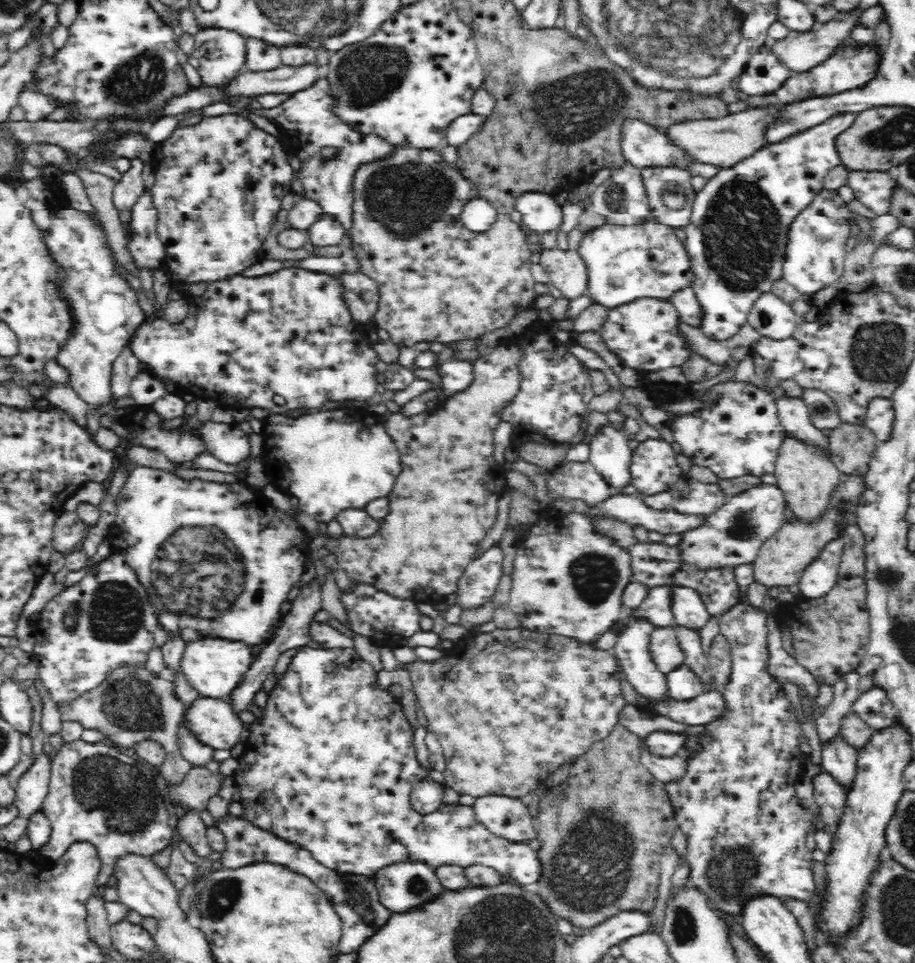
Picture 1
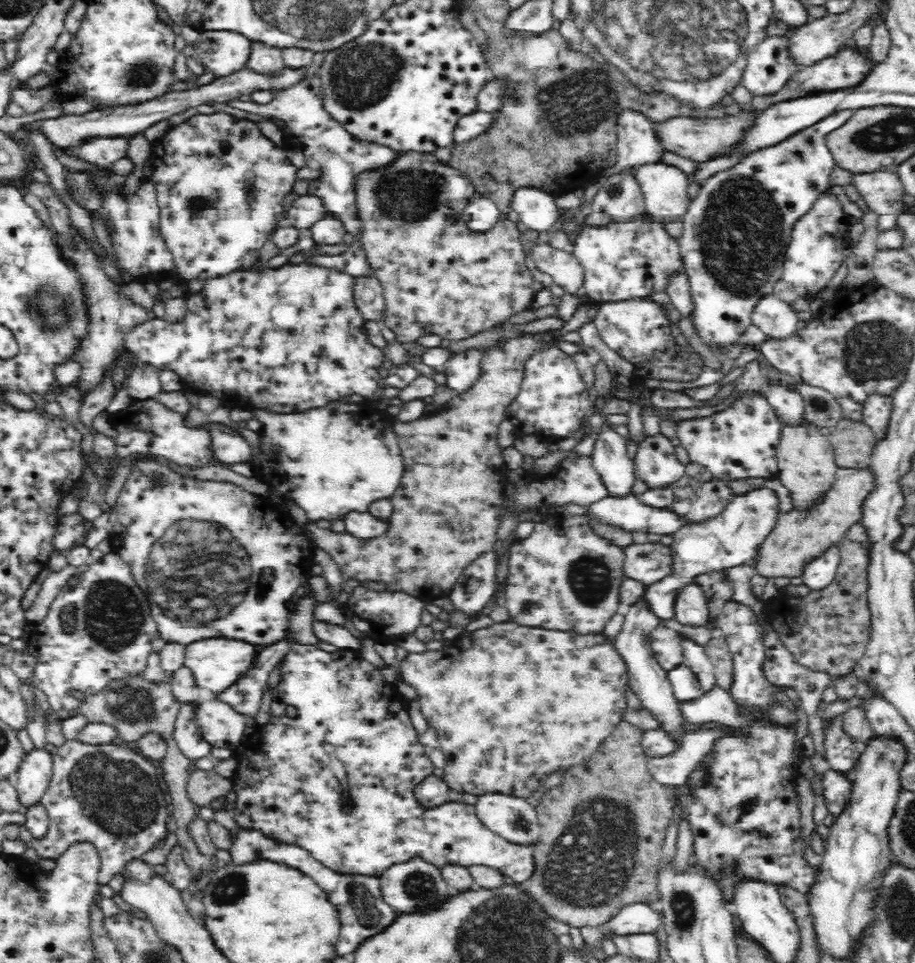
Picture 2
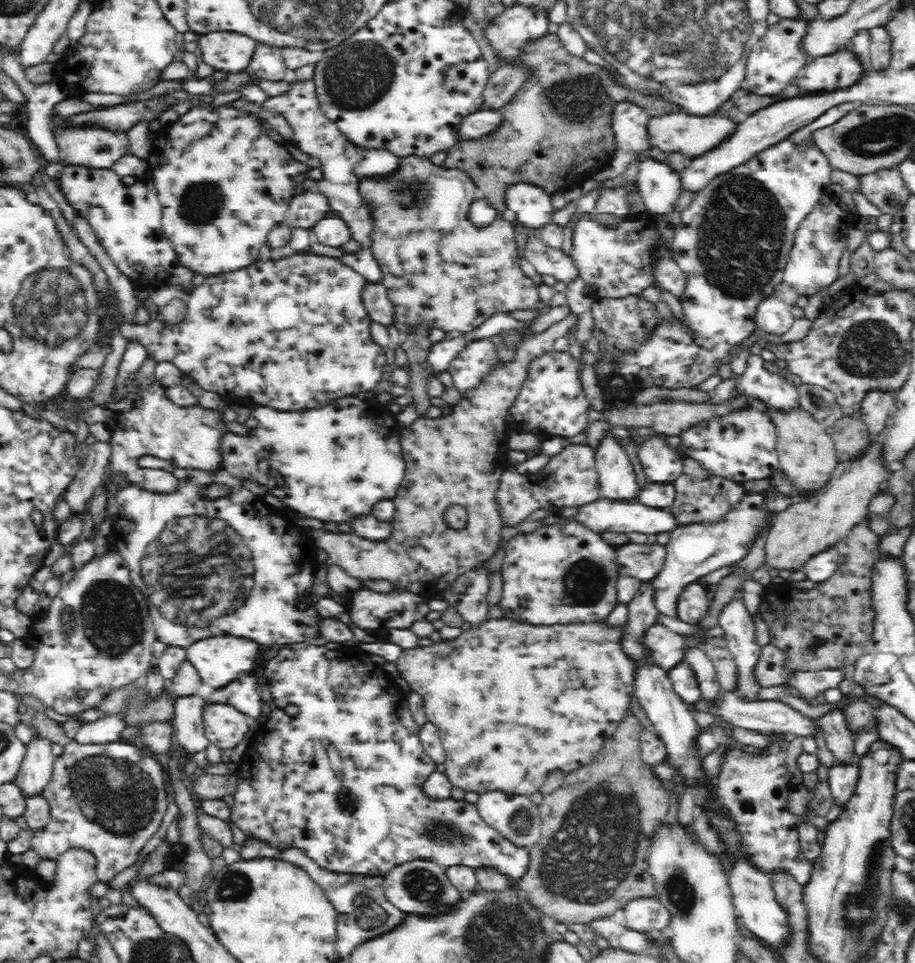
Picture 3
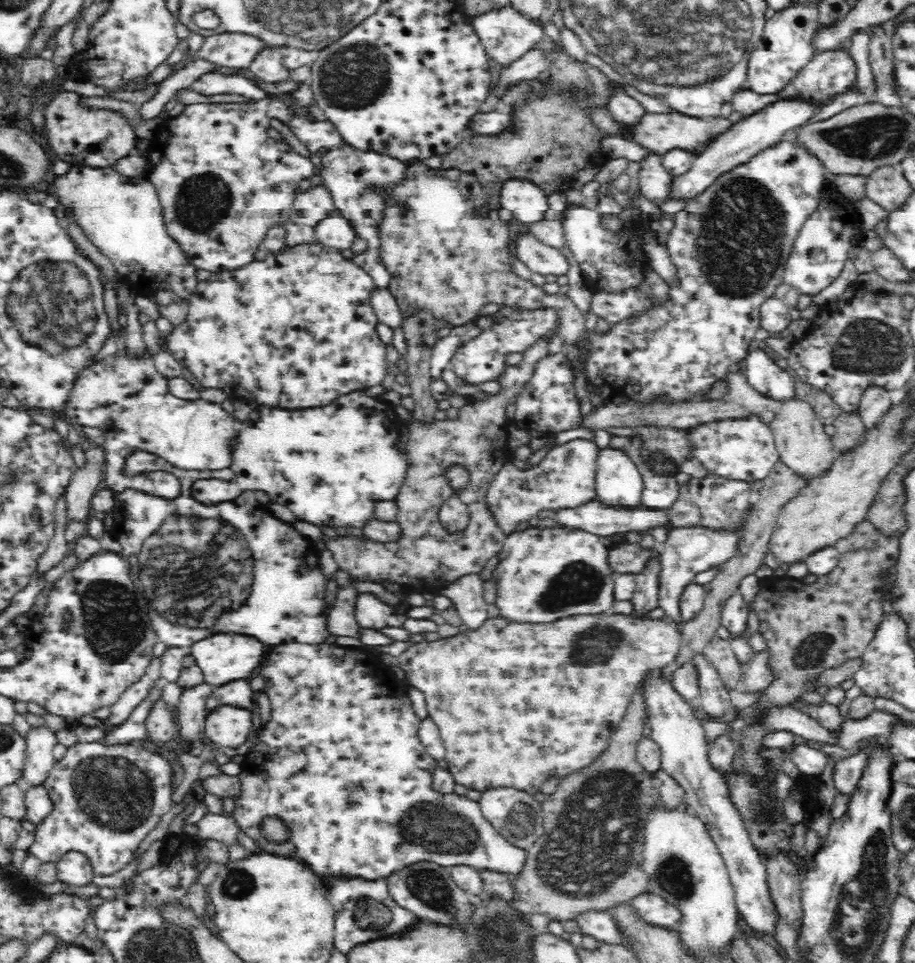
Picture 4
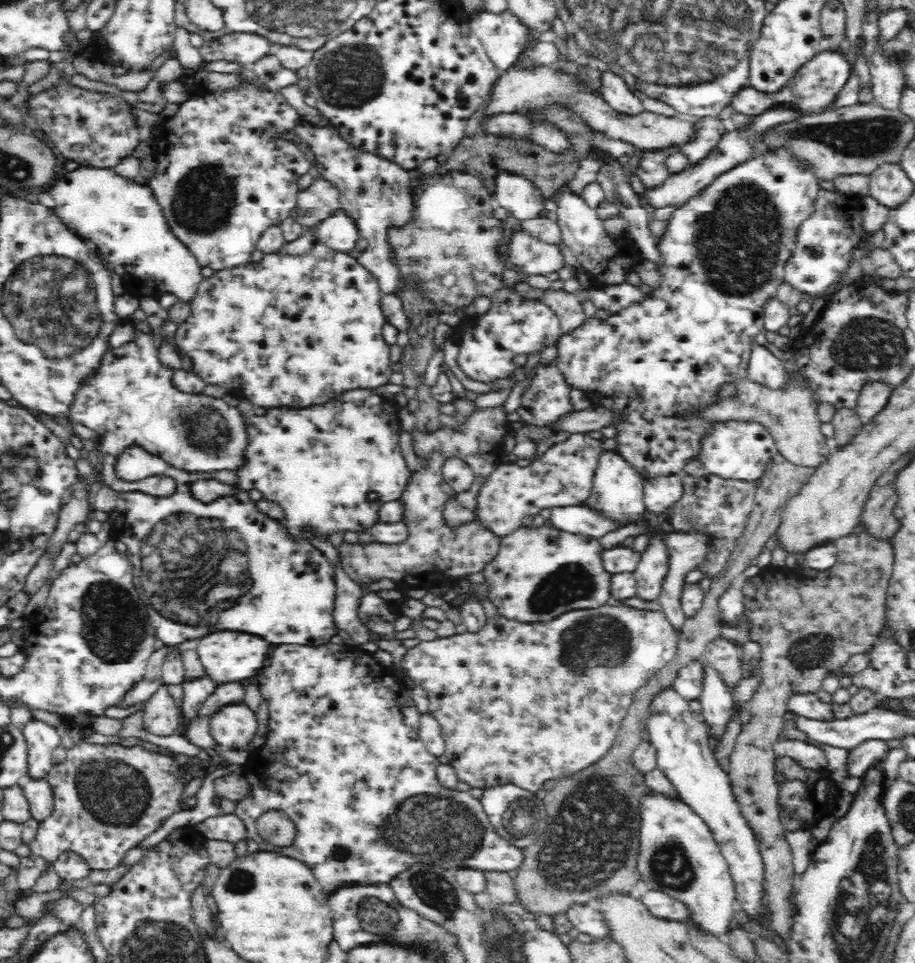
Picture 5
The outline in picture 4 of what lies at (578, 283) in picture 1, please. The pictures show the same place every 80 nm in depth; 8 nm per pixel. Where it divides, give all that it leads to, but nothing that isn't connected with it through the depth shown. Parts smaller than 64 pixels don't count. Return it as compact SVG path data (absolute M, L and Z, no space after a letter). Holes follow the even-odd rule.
M531 233L520 234L516 238L514 254L516 260L526 264L528 270L538 274L566 275L569 270L568 260L560 249L544 244Z

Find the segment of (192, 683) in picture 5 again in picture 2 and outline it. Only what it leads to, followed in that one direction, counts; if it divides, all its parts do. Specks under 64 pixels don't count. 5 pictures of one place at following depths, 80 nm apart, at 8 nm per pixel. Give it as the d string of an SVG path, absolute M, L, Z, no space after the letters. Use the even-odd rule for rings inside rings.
M182 702L175 720L173 738L178 749L190 760L195 762L202 757L210 757L213 748L204 740L197 720L198 702Z

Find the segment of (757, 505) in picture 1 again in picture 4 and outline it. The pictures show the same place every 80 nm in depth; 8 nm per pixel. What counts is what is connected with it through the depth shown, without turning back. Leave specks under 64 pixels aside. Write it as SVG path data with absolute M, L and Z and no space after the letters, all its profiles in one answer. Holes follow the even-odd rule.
M672 528L666 541L660 547L662 572L660 572L659 607L664 610L665 618L674 625L681 625L685 620L680 612L681 596L696 573L720 566L735 553L741 537L738 530L712 530L711 528Z

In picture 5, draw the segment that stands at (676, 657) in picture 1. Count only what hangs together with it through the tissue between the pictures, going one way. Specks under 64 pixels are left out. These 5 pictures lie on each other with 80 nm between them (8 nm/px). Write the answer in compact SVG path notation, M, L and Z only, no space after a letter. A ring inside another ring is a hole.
M610 600L608 603L598 605L597 607L588 607L584 609L574 609L570 612L564 612L552 620L544 623L521 623L517 620L510 620L502 615L495 615L492 618L487 618L486 626L472 634L466 631L465 633L455 634L450 637L420 641L418 645L410 648L402 658L402 666L409 678L412 678L418 686L426 690L430 698L428 712L432 713L436 720L440 723L441 736L445 741L445 756L456 773L458 780L467 783L470 787L478 787L487 789L488 787L497 784L516 784L526 790L536 793L542 789L544 781L550 779L560 779L573 775L575 772L581 771L583 768L589 767L591 764L597 763L614 745L618 732L621 730L622 720L625 719L629 709L633 706L634 695L637 695L639 688L646 685L652 677L660 670L675 659L677 651L677 642L679 639L678 633L675 632L671 622L666 619L664 611L661 610L640 610L634 606L628 606L626 602L620 600ZM592 614L610 614L618 620L622 620L626 624L628 631L632 633L630 636L630 654L626 656L619 666L594 666L594 668L574 668L568 670L562 662L560 662L560 636L564 630L572 628L578 622L584 622L588 616Z

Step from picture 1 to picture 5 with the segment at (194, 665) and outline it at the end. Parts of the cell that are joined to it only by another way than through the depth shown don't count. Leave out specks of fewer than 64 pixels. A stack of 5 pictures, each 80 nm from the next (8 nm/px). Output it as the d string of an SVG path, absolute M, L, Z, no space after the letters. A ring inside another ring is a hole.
M214 632L199 640L196 650L202 658L205 673L208 672L220 685L222 682L240 682L244 678L256 676L270 662L272 644L260 636L250 636L246 632Z

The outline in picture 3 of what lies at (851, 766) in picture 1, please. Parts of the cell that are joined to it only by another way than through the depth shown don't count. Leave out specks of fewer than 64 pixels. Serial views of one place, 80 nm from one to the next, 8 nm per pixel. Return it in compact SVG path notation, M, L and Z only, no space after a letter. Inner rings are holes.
M832 708L817 719L817 726L824 736L828 750L834 754L838 762L860 760L860 757L854 754L855 738L852 738L852 732L847 727L843 711Z

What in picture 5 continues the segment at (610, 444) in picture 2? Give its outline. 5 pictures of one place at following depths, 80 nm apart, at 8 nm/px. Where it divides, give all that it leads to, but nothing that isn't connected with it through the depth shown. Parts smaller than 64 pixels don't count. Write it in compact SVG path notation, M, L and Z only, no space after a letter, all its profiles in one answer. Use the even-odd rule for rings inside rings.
M603 451L600 454L598 467L594 477L592 477L592 486L590 494L584 499L583 504L597 512L602 518L611 520L617 526L624 527L628 524L637 524L642 521L642 514L647 508L644 502L645 493L642 477L630 464L614 451Z

